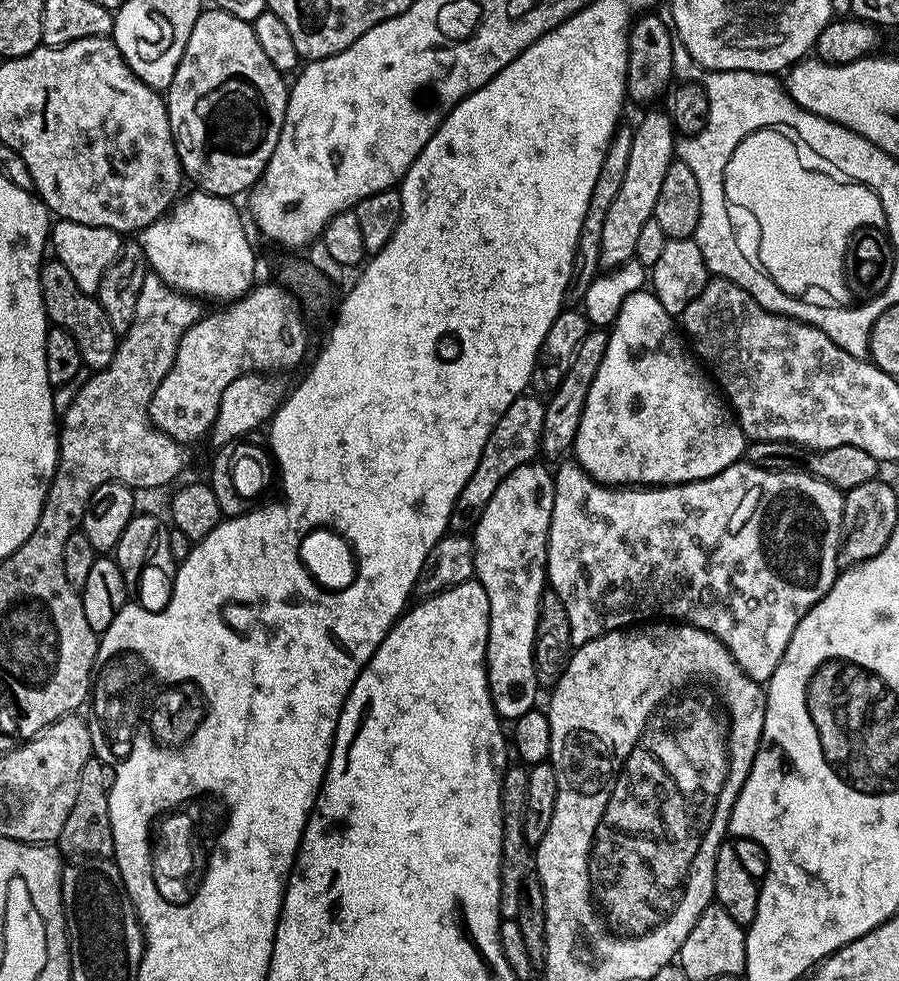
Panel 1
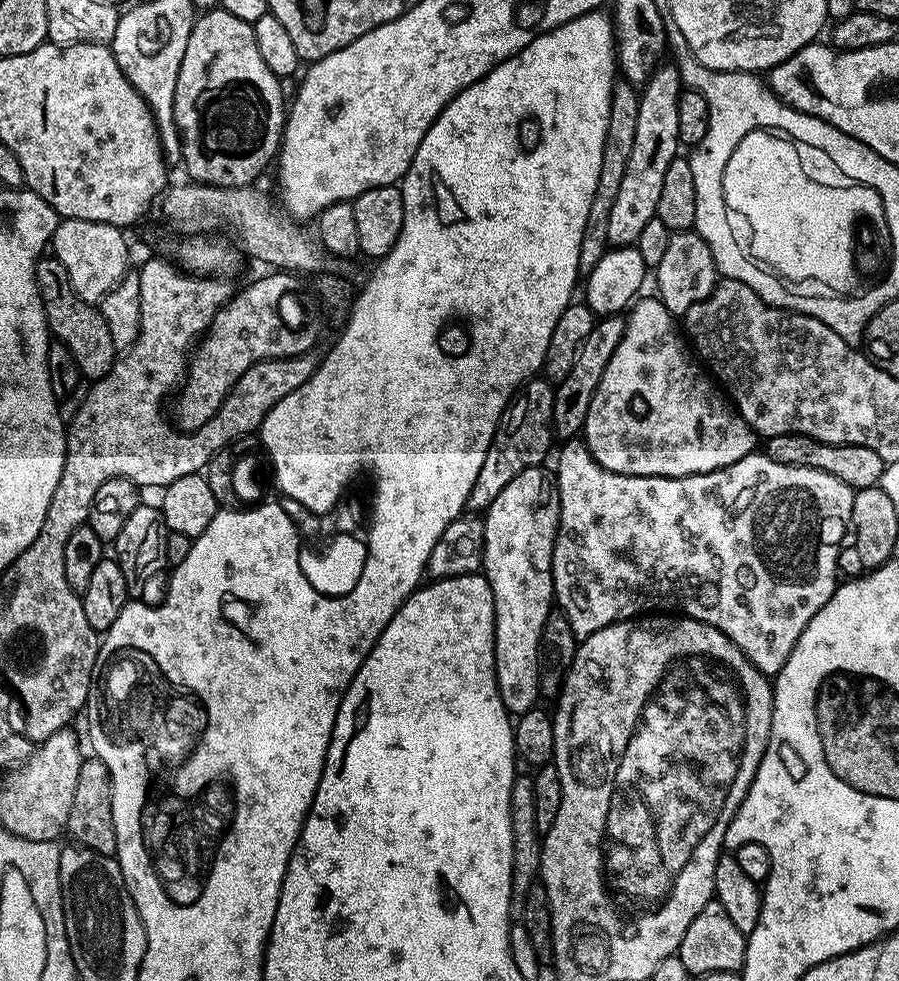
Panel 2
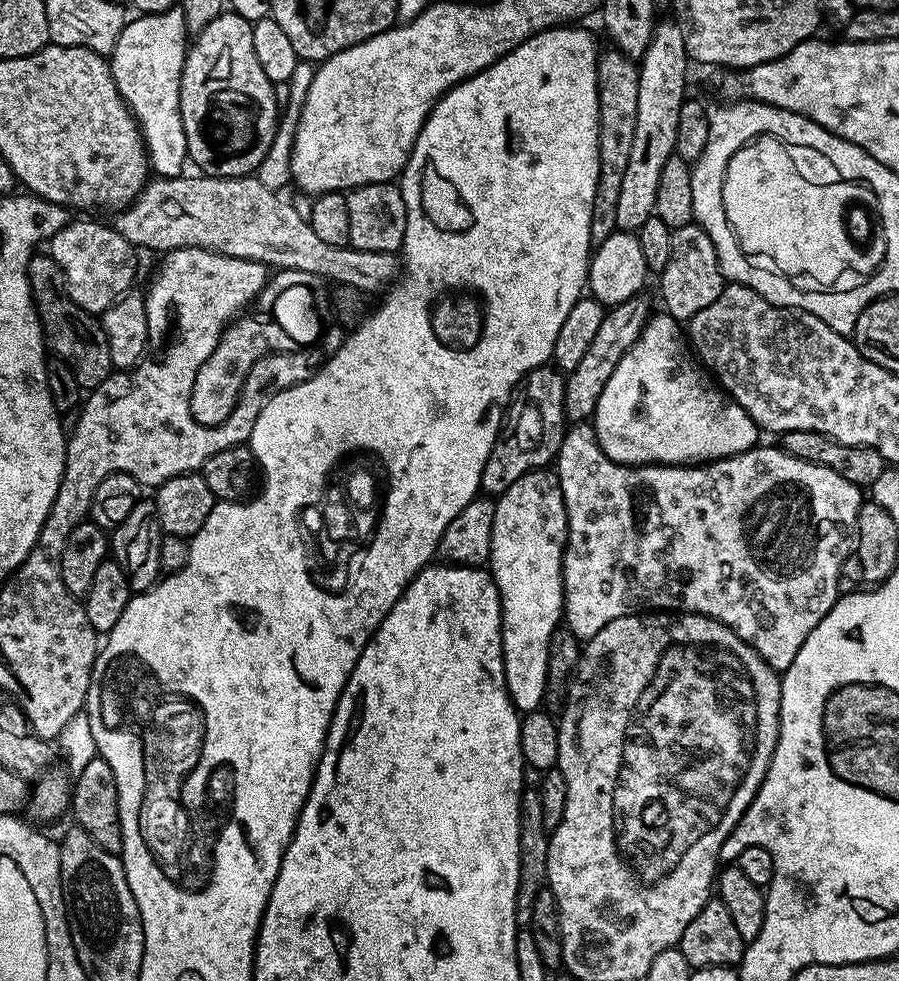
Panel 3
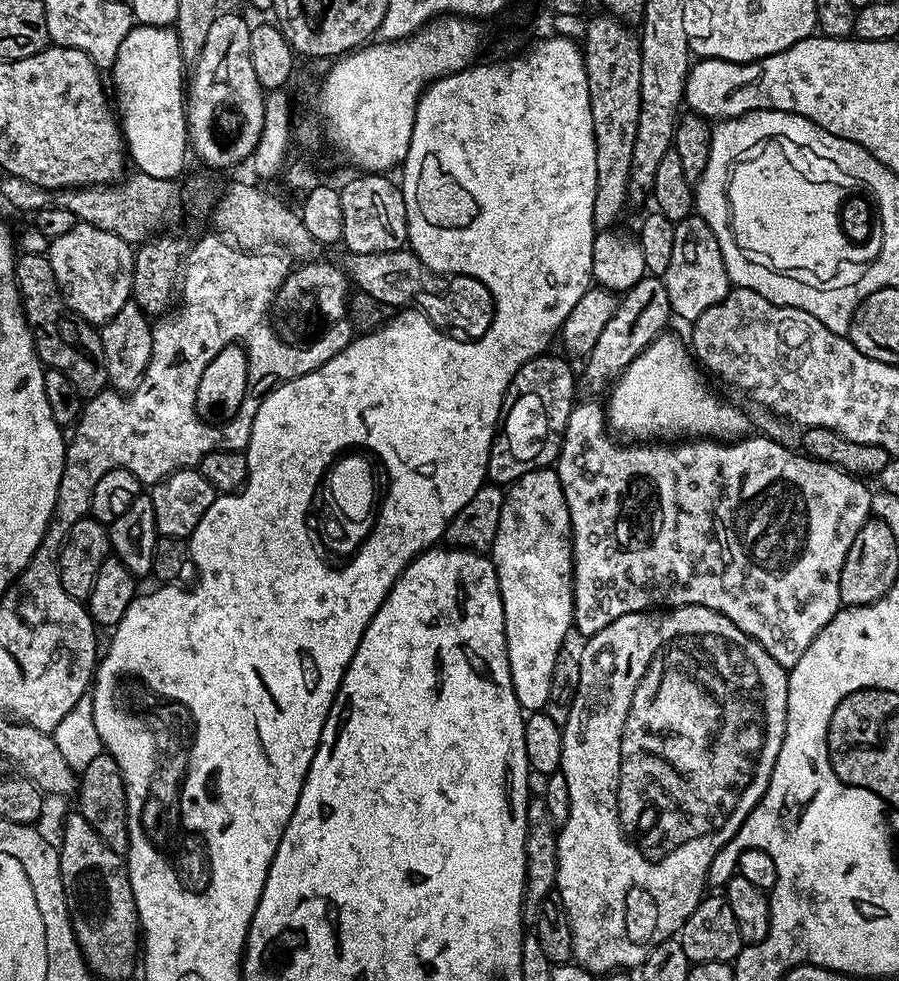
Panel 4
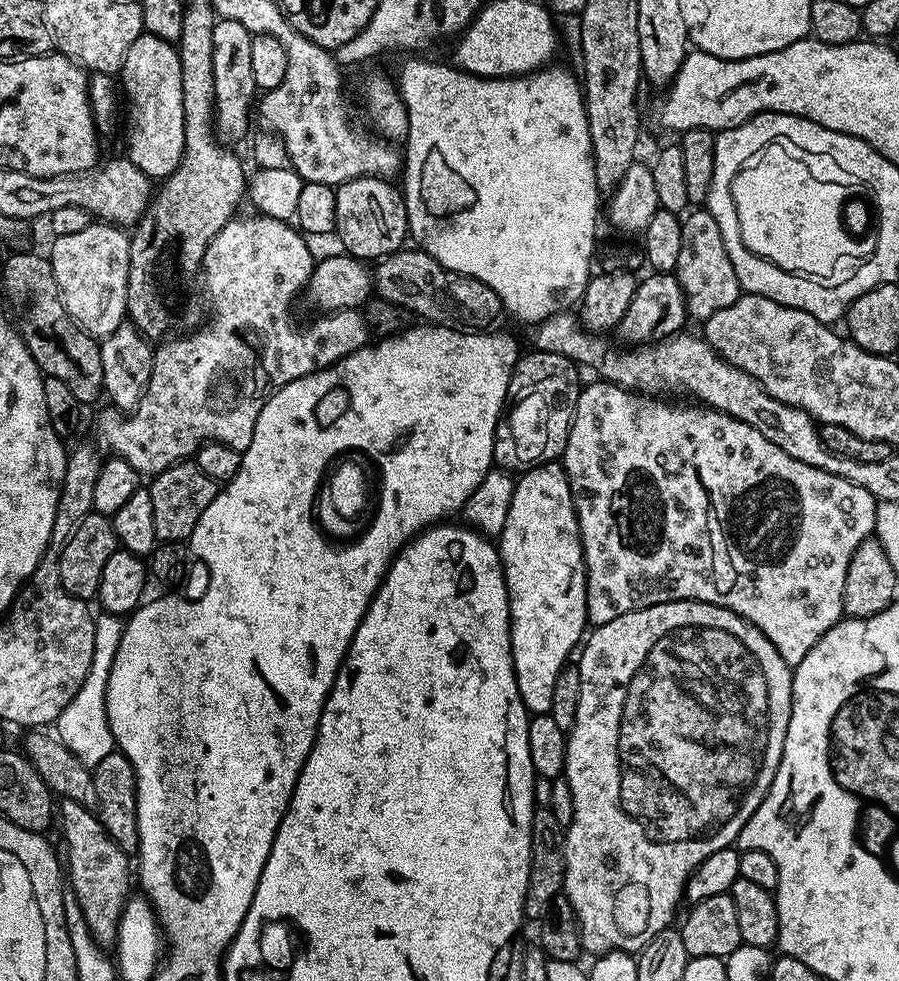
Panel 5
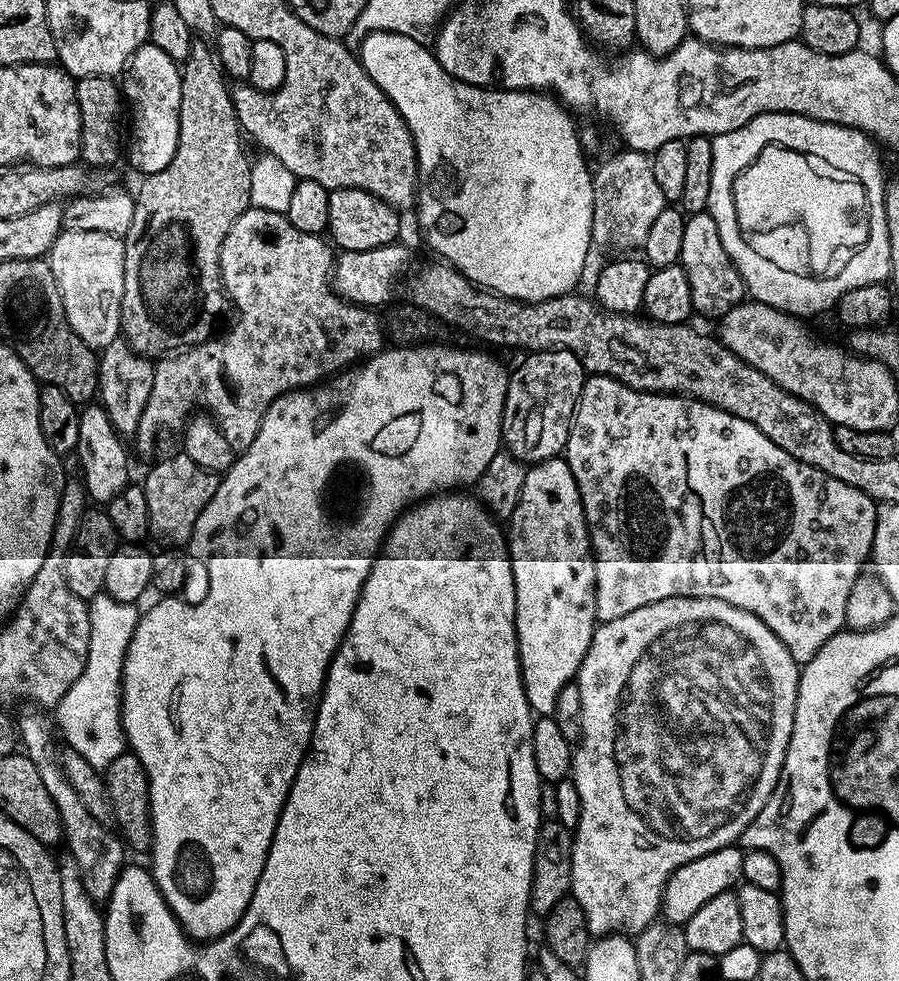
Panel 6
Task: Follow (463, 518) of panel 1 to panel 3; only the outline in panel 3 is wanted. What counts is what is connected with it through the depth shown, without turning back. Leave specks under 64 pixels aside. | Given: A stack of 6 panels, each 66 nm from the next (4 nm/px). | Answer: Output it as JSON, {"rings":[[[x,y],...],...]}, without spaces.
{"rings":[[[552,366],[535,368],[527,372],[520,381],[504,413],[504,423],[492,447],[490,458],[482,470],[480,487],[489,497],[501,496],[522,474],[544,470],[553,463],[564,440],[566,421],[564,419],[565,373]]]}

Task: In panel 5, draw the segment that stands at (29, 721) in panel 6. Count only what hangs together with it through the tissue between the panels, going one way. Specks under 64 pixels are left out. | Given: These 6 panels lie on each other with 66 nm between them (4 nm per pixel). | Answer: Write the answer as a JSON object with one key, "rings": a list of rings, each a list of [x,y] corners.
{"rings":[[[61,799],[58,804],[58,828],[60,824],[60,836],[69,844],[69,860],[66,865],[66,880],[70,885],[70,891],[76,896],[78,906],[89,926],[90,934],[101,946],[115,945],[118,926],[122,918],[124,903],[128,901],[130,889],[128,889],[128,860],[129,853],[123,852],[116,843],[106,834],[100,817],[90,808],[83,808],[78,802]]]}

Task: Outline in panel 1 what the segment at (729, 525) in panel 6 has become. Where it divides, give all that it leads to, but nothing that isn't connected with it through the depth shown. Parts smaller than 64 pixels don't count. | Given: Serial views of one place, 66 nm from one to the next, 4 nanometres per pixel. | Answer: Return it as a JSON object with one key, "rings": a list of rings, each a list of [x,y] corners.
{"rings":[[[569,462],[555,469],[554,510],[548,531],[548,579],[551,591],[560,596],[569,615],[570,638],[579,646],[607,632],[618,632],[653,618],[667,618],[672,622],[692,624],[695,628],[714,634],[730,650],[734,662],[752,680],[768,681],[778,670],[778,662],[794,638],[798,622],[830,590],[838,575],[838,557],[844,531],[844,493],[830,486],[830,482],[814,478],[805,472],[775,472],[741,462],[732,464],[717,476],[695,480],[689,484],[663,486],[605,486],[593,480],[579,464]]]}

